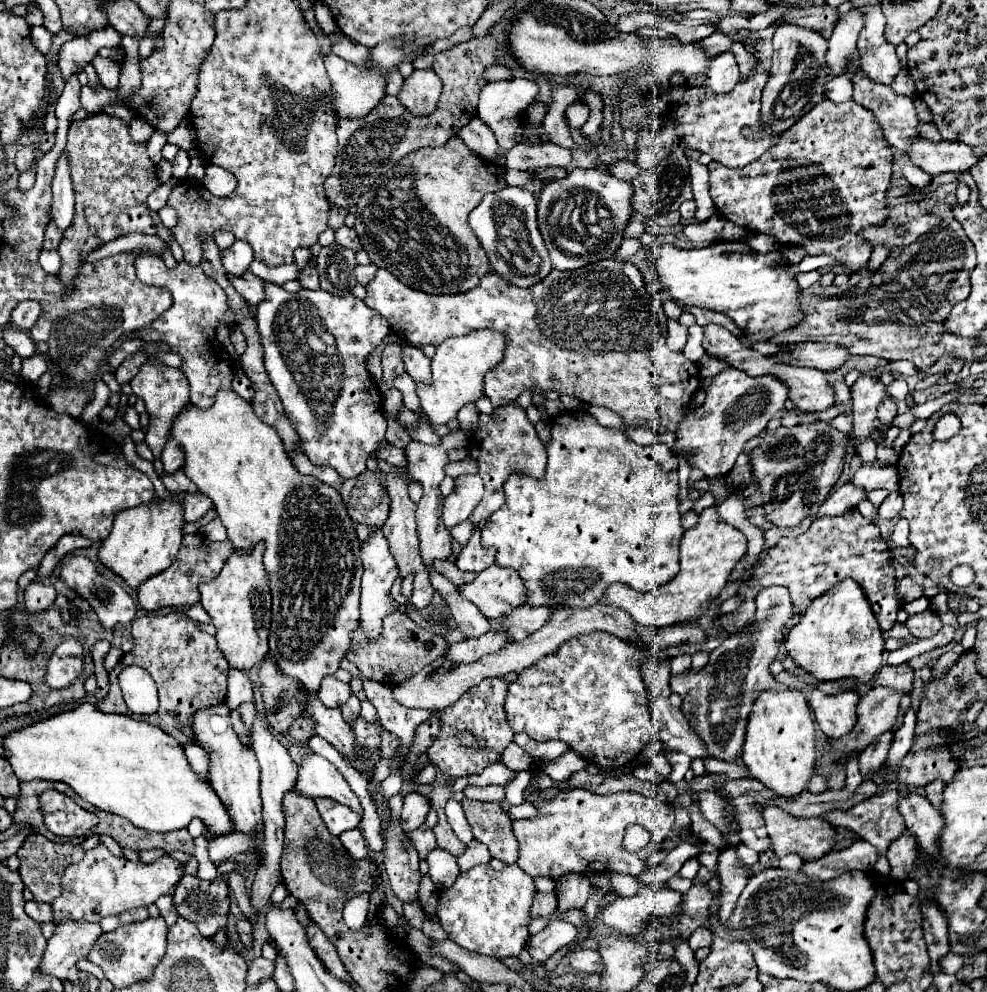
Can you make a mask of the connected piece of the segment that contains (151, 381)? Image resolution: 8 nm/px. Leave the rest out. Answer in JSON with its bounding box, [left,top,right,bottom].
[129,354,189,458]

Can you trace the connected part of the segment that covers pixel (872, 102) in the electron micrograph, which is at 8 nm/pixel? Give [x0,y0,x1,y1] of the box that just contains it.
[849,72,917,152]

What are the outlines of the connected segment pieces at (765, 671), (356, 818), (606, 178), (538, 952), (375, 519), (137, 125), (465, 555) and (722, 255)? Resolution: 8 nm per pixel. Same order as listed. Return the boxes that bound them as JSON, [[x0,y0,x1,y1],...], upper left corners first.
[[671,586,795,762],[315,798,361,836],[537,168,631,270],[529,918,577,964],[341,470,389,526],[129,118,153,142],[455,526,495,572],[645,240,801,342]]

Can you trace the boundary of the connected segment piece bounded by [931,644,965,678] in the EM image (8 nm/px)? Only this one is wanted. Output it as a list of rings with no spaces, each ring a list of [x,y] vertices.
[[[955,644],[949,652],[945,652],[945,654],[939,658],[939,662],[933,666],[931,672],[932,677],[941,678],[941,676],[951,668],[951,664],[955,664],[955,660],[961,656],[961,652],[965,652],[965,648],[959,646],[959,644]]]

